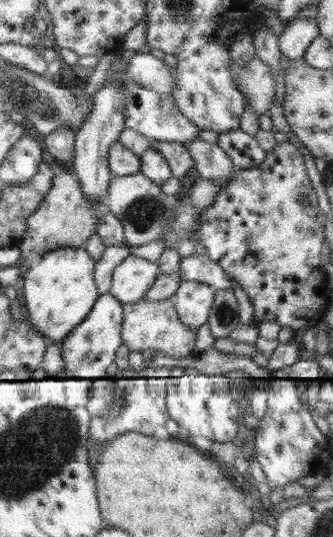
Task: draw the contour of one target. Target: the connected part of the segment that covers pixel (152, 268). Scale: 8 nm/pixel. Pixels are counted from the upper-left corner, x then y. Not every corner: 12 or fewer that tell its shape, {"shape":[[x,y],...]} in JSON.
{"shape":[[128,256],[115,269],[111,295],[139,302],[161,274],[158,260]]}

